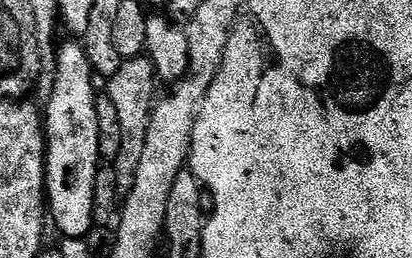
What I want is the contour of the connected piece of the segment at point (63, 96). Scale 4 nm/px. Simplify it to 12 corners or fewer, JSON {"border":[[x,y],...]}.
{"border":[[78,41],[58,47],[45,106],[49,218],[95,225],[97,89]]}

